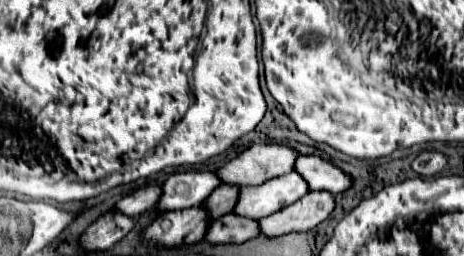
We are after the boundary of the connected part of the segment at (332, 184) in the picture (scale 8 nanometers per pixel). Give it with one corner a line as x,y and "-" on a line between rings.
298,156
294,162
294,172
306,178
310,192
326,190
330,194
338,194
352,184
350,176
346,176
342,170
318,156

